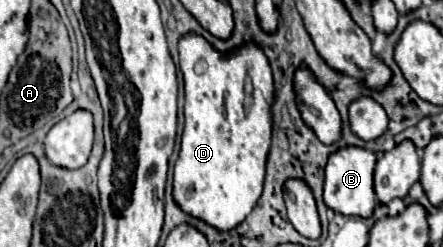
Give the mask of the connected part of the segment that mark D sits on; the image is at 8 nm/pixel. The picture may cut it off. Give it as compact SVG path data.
M188 34L180 38L178 48L186 104L172 198L182 212L204 220L216 230L232 230L250 214L262 194L272 132L272 70L254 44L222 56L202 36Z

